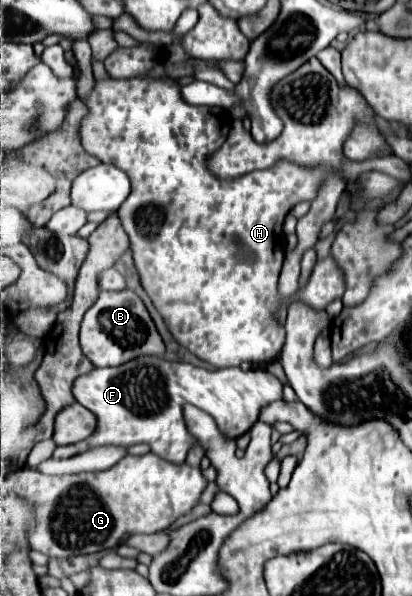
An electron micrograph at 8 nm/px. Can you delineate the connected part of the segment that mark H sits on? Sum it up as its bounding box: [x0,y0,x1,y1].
[80,78,322,368]

